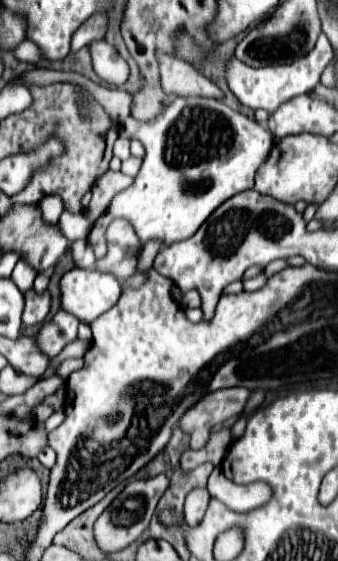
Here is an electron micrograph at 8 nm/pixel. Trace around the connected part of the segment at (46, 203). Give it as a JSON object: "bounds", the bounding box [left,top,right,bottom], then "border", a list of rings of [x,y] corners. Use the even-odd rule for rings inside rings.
{"bounds":[40,196,64,224],"border":[[[44,196],[40,200],[40,210],[42,210],[42,218],[46,224],[56,224],[64,206],[62,206],[62,200],[58,196]]]}

